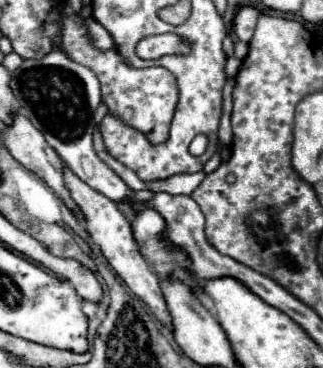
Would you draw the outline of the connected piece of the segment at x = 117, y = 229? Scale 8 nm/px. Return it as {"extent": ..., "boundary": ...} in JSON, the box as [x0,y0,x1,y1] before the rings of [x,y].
{"extent":[65,169,173,331],"boundary":[[[65,169],[65,185],[71,191],[73,201],[81,207],[81,213],[85,217],[85,227],[89,231],[89,235],[93,237],[93,241],[101,247],[103,255],[107,257],[109,265],[117,271],[117,275],[125,281],[125,285],[151,309],[151,313],[167,327],[173,331],[173,321],[171,321],[171,313],[167,309],[167,301],[163,297],[161,291],[161,281],[159,277],[149,269],[147,261],[143,259],[143,255],[139,253],[139,247],[133,239],[131,233],[131,223],[129,219],[123,217],[123,213],[117,209],[117,203],[113,203],[111,199],[107,199],[105,195],[97,193],[95,189],[91,189],[89,185],[85,185],[73,171]]]}

